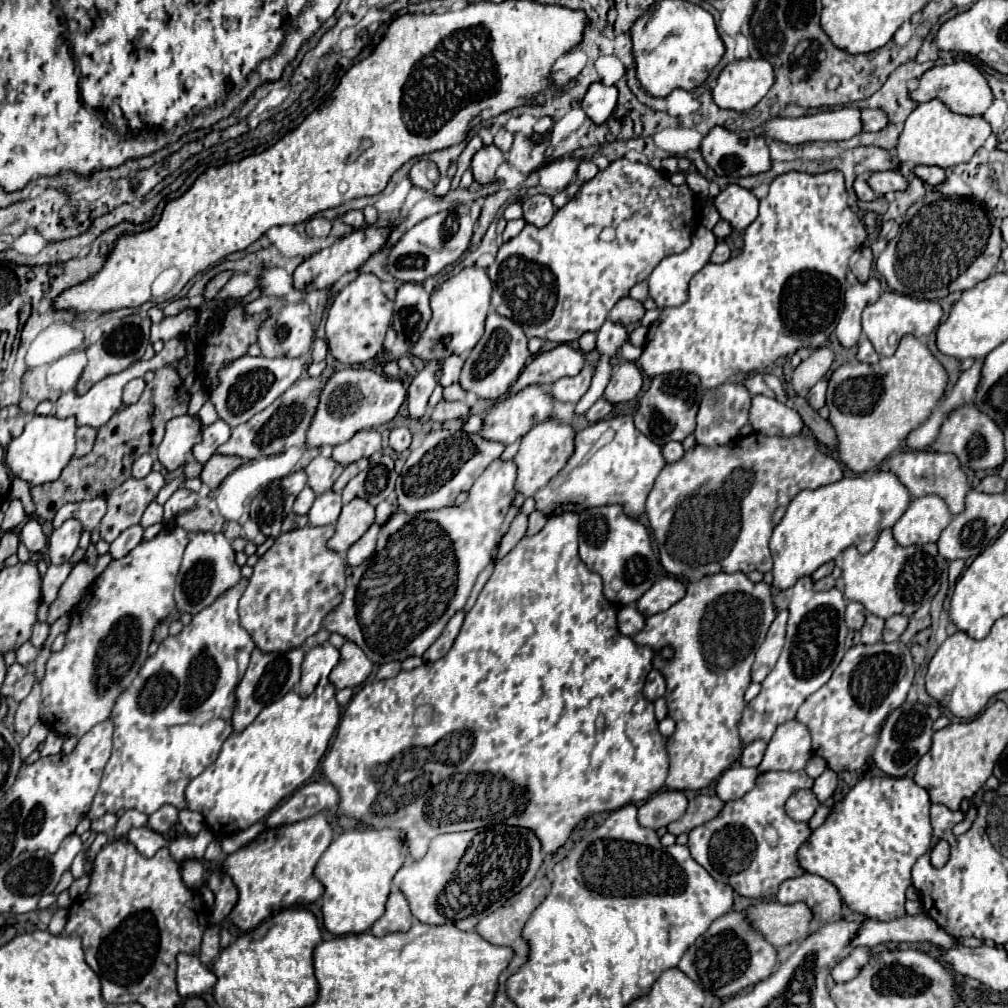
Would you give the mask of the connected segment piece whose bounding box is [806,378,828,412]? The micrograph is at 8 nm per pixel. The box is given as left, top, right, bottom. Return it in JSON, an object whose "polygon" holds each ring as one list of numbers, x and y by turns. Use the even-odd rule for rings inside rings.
{"polygon":[[820,380,808,394,806,394,806,400,808,404,818,412,822,406,824,406,824,400,826,400,826,386,828,386,828,380]]}

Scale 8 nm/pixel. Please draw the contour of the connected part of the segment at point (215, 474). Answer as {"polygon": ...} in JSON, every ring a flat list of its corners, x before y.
{"polygon":[[214,454,202,468,200,480,204,484,208,484,210,488,216,488,232,470,236,470,244,460,238,456,222,456,222,454]]}

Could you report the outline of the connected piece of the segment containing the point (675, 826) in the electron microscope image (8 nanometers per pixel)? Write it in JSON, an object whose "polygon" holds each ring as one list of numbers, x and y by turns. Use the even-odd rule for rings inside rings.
{"polygon":[[696,796,690,800,688,810,682,818,678,818,676,822,668,824,668,832,678,836,682,832,690,832,696,826,708,822,710,818,714,818,714,814,718,814,718,810,724,806,724,802,718,796]]}

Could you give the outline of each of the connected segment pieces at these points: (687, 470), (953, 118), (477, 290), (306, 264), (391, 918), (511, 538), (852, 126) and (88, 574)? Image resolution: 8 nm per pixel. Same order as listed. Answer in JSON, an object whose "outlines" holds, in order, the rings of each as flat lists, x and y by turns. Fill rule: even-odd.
{"outlines":[[[752,432,718,448,696,444,686,450,678,462,662,468,646,500,646,516,654,530,660,562,666,572,688,582,716,572,768,572,772,570,768,542,774,526,782,520,788,502,804,488,814,490,824,484,838,482,842,476,844,472,838,460,822,454,816,440,810,436,782,438]],[[938,98,918,104,916,110,908,116,904,130,900,134,896,152,898,160,902,162,898,172,903,176,909,177,911,170,918,165,936,164,940,168,948,168,960,162,968,162,972,154,984,144,984,140,990,136,992,128,984,120,984,116,962,116,952,110]],[[478,266,462,268,458,274,444,280,440,286,434,288,430,296,432,318,426,330,422,332,420,340,412,344,410,354,426,362,430,360,444,362,450,354,460,354,466,358,484,334,484,320,490,310,490,294,492,294,492,286,488,274,484,268]],[[372,226,372,228,366,228,366,230,358,230,358,232,352,232,352,234,344,236,340,242,312,254,310,258,306,258,296,268,296,272,294,272,294,288,306,290,306,288,326,288,330,284,334,284,342,274,360,268,374,252,378,252,386,244,392,230,394,230,394,226,380,226,380,228]],[[392,890,386,902,386,912,374,922,370,932,374,936,384,936,390,932,406,932,412,926,412,912,406,896,400,890]],[[520,512,520,514,514,518,514,522,510,524,508,532,504,534,504,538,502,538,500,546,498,546,498,552,496,552,496,558,494,558,494,560,496,560,496,562,502,560,502,558,526,536,526,530,528,530,528,516]],[[824,110,802,118,774,118,764,124,768,136,786,144,804,144,814,140,848,140,862,132,860,110]],[[110,552,102,554,102,556,96,556,94,560,80,560,70,576,66,578,66,582,62,584,60,592,58,592,58,598,50,604,50,610,48,610,48,624,52,624,54,620,58,620,62,614,70,612,82,598,82,594,86,594,86,590,90,588,90,584,94,582,94,578,98,578,98,574,110,564,112,556]]]}

